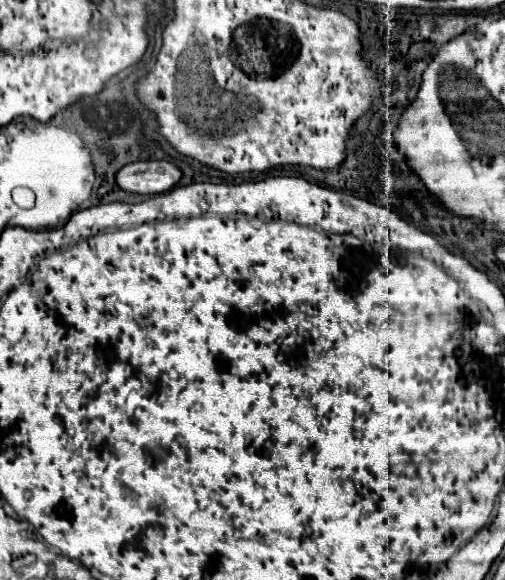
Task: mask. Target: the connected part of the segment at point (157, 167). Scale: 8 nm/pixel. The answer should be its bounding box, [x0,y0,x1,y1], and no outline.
[116,161,180,195]

